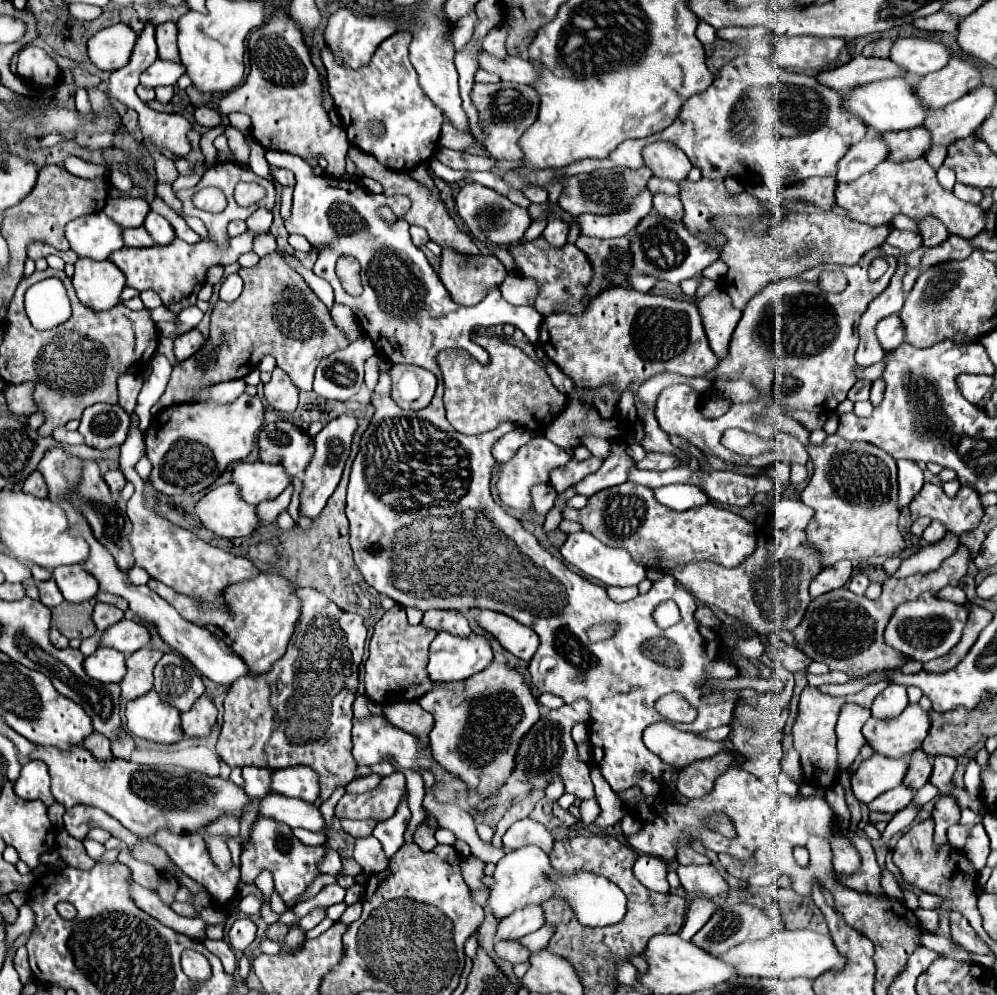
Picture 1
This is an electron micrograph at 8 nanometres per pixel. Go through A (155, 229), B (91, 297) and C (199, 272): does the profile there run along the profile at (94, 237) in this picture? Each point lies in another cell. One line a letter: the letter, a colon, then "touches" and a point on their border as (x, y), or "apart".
A: apart
B: touches (93, 259)
C: touches (114, 251)

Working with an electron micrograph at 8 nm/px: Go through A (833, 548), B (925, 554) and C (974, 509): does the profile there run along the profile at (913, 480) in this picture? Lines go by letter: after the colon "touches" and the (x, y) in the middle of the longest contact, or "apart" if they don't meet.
A: touches (898, 486)
B: apart
C: touches (916, 494)

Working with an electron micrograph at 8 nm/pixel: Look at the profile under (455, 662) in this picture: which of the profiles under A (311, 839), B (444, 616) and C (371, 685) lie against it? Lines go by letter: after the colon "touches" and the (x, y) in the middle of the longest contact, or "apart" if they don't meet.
A: apart
B: touches (454, 634)
C: touches (427, 661)

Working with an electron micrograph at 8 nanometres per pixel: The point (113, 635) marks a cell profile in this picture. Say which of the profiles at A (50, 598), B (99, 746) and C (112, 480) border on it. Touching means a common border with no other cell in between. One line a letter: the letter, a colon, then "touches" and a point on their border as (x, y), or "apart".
A: apart
B: apart
C: apart

